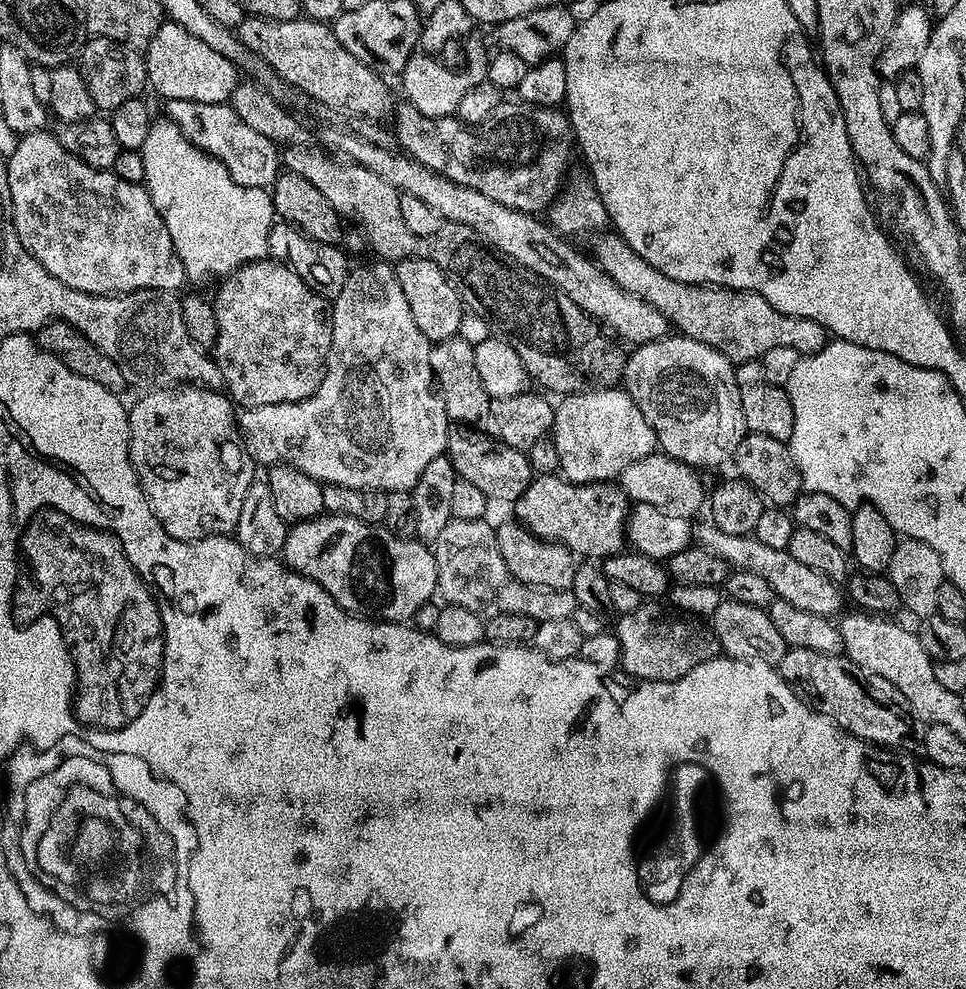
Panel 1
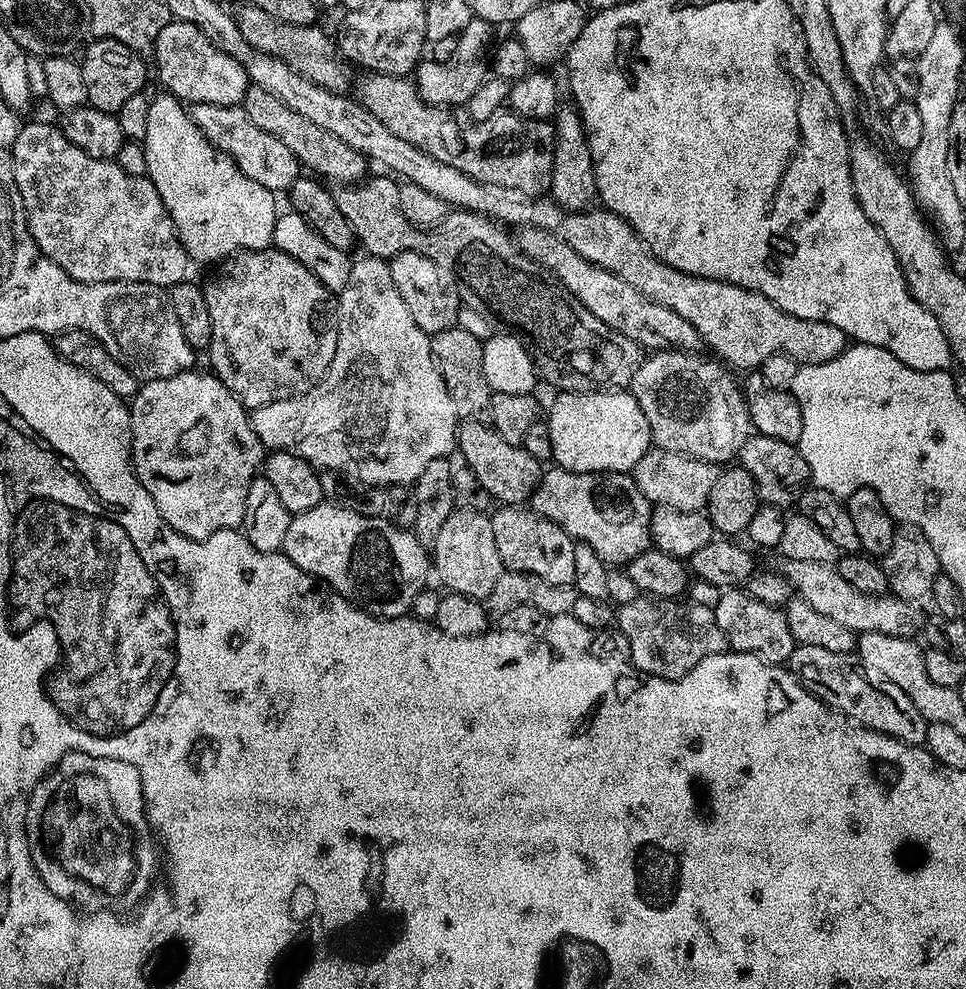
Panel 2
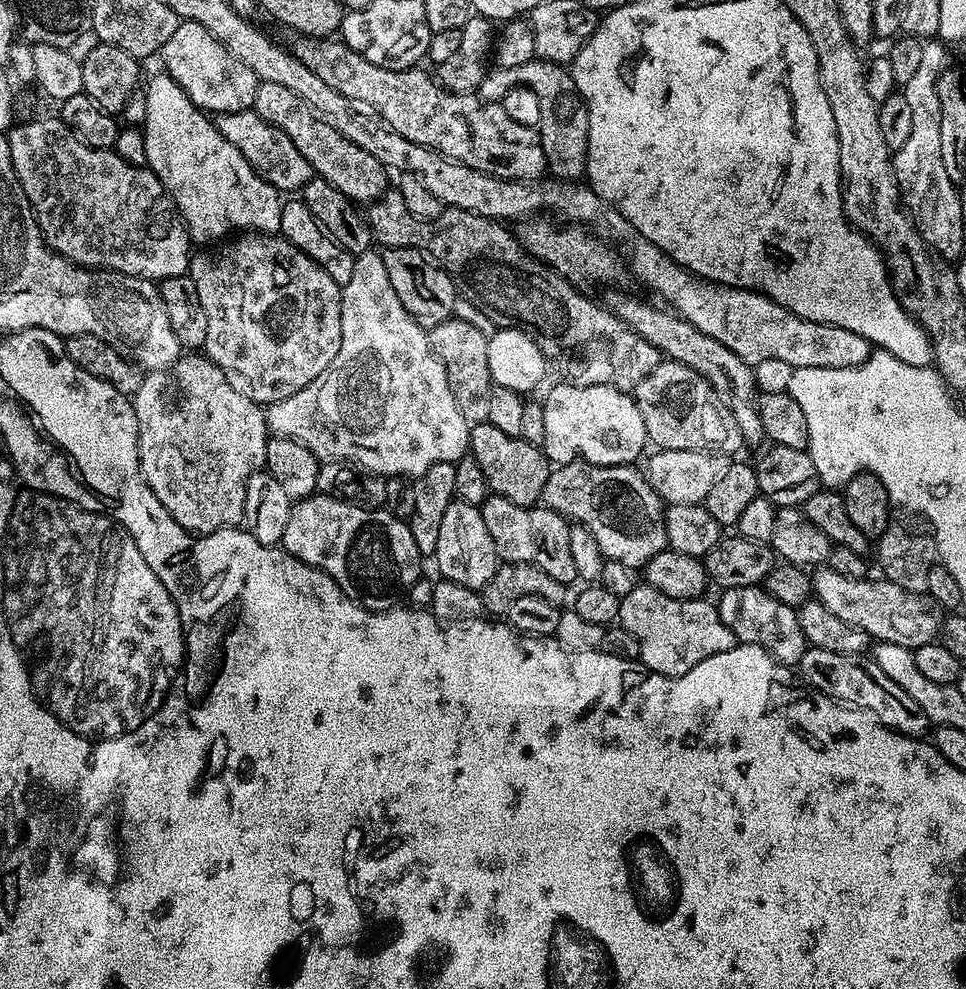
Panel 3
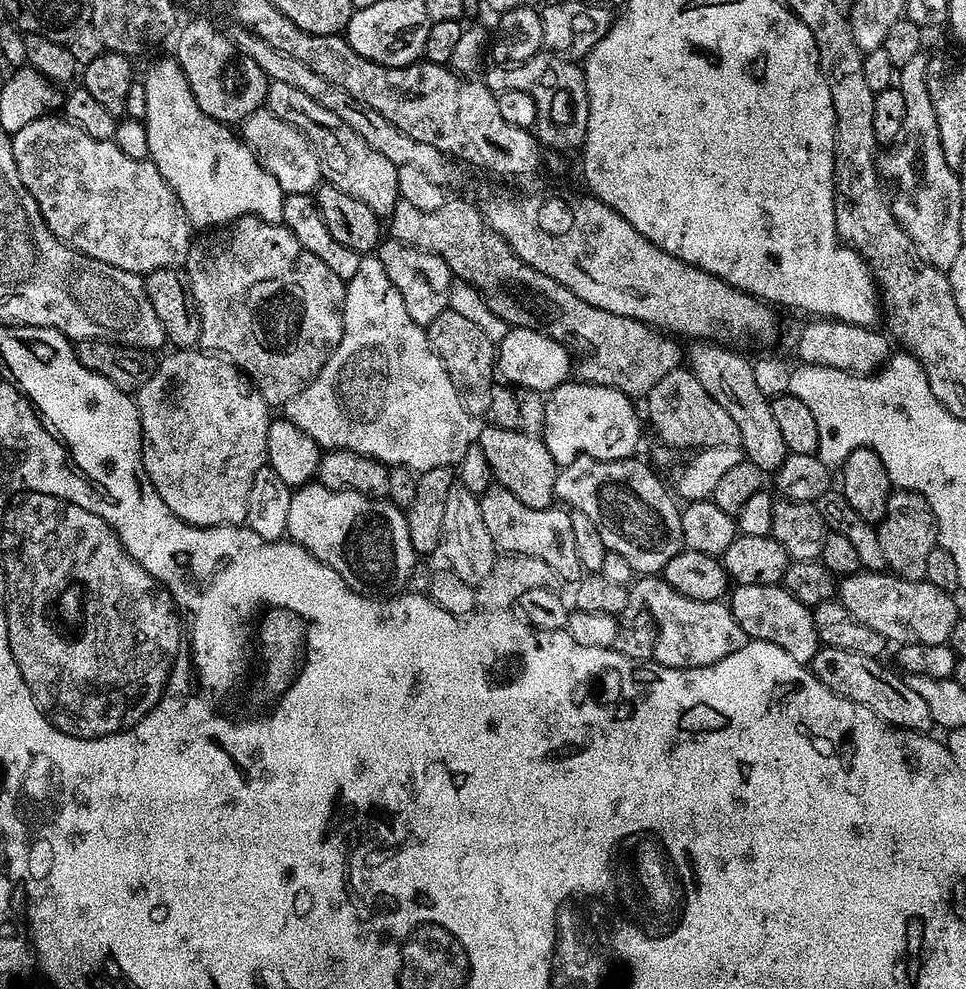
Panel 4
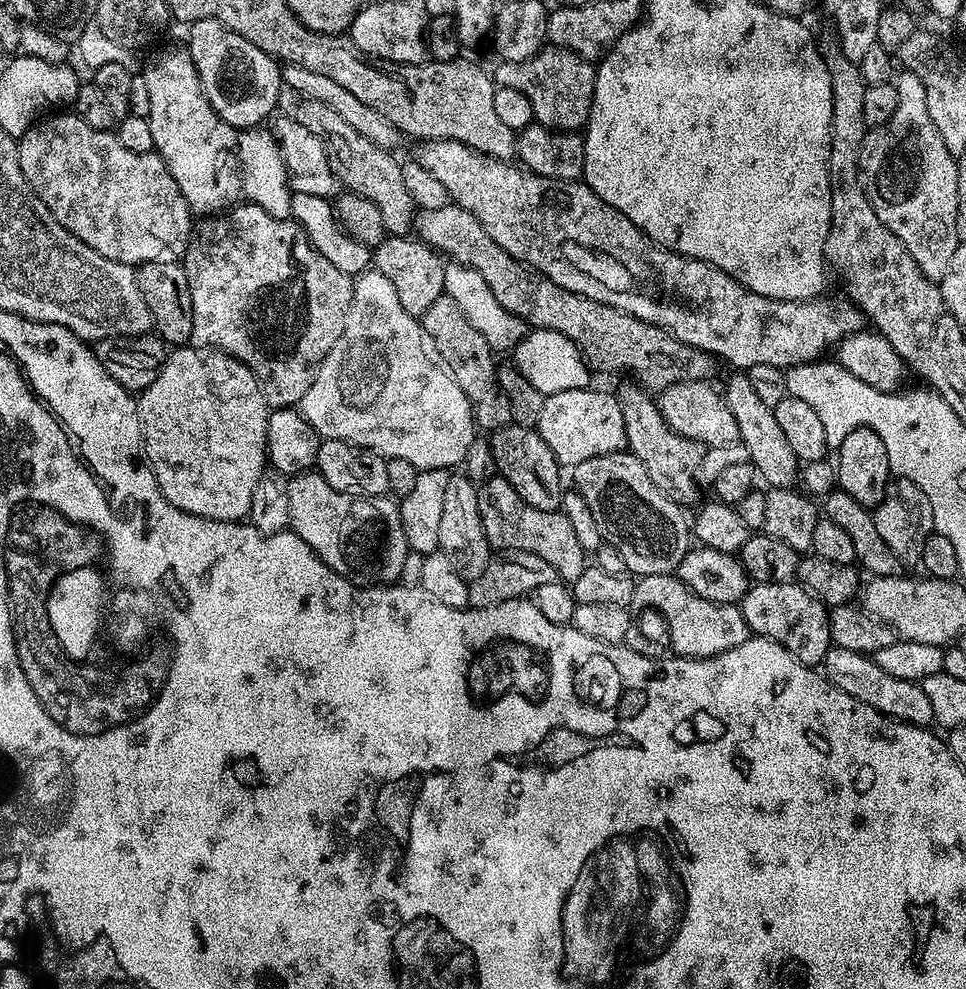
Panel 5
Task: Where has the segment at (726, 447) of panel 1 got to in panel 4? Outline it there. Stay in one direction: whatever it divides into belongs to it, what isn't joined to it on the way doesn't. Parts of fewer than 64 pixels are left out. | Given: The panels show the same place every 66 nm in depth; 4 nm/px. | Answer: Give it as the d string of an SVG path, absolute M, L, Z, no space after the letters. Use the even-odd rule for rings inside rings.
M681 366L674 369L670 374L666 374L646 393L646 401L647 400L647 423L649 420L649 422L652 423L653 430L660 435L661 442L669 444L672 448L692 448L688 450L699 450L702 448L713 448L714 446L739 445L740 443L738 428L735 426L733 419L730 418L730 416L726 414L726 410L706 392L702 383L698 382L698 378L696 378L687 367Z

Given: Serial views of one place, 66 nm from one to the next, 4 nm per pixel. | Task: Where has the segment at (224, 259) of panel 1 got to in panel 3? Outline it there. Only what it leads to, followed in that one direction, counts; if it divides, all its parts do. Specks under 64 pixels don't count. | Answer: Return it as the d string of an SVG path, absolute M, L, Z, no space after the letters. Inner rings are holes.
M163 70L157 72L157 76L152 76L149 80L147 77L146 87L143 89L146 94L146 122L142 131L146 138L147 167L160 177L162 186L168 191L168 197L184 219L184 227L187 228L189 237L195 243L197 240L200 246L208 246L241 230L251 230L256 234L279 233L281 193L277 192L273 184L263 180L252 169L250 162L242 158L242 154L238 154L238 146L233 146L226 142L226 138L222 138L213 117L194 102L190 102L186 90L182 90L182 86L174 82L174 78L170 78Z

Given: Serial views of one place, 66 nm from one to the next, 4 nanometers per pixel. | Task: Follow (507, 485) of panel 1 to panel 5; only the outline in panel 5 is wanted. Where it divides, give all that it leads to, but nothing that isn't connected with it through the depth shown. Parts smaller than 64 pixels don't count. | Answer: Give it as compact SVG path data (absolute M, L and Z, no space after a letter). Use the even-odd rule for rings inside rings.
M512 423L489 437L497 473L503 476L530 506L547 512L557 512L563 503L564 486L560 484L560 465L540 433L533 428Z

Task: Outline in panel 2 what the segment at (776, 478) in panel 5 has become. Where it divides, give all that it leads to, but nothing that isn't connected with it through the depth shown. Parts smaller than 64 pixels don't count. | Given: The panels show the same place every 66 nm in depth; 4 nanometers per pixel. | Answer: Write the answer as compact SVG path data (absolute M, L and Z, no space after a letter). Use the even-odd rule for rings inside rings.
M531 226L521 227L519 232L520 237L516 236L514 241L522 254L529 256L545 272L552 273L553 277L560 281L561 286L574 298L578 298L596 318L601 319L611 329L618 330L626 338L630 338L641 349L648 352L700 350L700 335L686 318L679 317L674 310L647 298L618 275L602 270L597 264L586 262L582 254L578 254L574 246L558 238L558 234Z

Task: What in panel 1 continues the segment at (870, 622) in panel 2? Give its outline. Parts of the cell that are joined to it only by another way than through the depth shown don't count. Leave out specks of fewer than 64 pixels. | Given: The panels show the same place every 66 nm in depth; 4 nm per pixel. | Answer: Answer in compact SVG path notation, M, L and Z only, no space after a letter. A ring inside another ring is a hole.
M705 522L701 528L699 525L695 529L694 536L699 547L713 552L733 569L750 570L750 574L759 574L761 578L766 578L766 582L770 582L773 593L779 599L790 602L790 606L798 606L798 610L810 610L810 614L822 614L832 618L841 611L839 608L846 604L841 585L837 581L826 578L826 574L818 570L810 570L810 566L797 562L786 550L774 550L770 546L765 546L764 543L756 540L755 535L726 534L713 523Z

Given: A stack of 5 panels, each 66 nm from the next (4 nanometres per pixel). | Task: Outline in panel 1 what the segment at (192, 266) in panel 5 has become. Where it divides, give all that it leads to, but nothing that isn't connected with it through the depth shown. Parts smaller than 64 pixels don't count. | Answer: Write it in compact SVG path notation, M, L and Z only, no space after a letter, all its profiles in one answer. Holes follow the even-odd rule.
M271 258L243 264L238 271L231 272L230 275L223 277L219 284L220 289L217 290L216 296L214 295L214 307L218 318L218 338L214 349L214 359L224 379L224 388L233 405L239 406L241 409L274 406L286 402L298 402L314 395L328 367L328 351L332 348L332 310L329 301L319 292L310 288L306 282L302 282L302 278L298 278L294 269Z

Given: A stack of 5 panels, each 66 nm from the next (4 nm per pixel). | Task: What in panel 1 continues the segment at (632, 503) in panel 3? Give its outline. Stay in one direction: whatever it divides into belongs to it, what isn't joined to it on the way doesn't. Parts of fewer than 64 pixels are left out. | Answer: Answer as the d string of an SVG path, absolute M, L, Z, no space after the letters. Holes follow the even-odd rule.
M563 475L536 476L526 488L526 492L514 503L515 519L543 540L565 544L573 554L580 558L603 558L621 551L626 544L626 525L630 511L628 495L619 483L599 480L593 484L575 484L565 480Z

